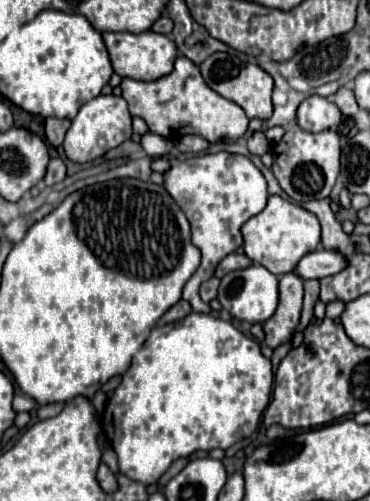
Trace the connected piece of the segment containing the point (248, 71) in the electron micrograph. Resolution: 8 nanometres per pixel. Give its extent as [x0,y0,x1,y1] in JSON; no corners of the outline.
[201,53,273,119]

